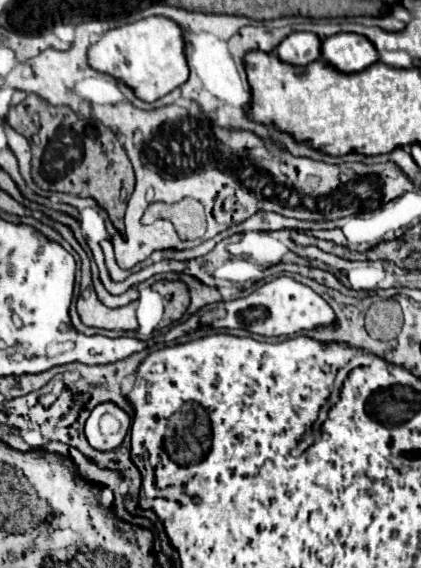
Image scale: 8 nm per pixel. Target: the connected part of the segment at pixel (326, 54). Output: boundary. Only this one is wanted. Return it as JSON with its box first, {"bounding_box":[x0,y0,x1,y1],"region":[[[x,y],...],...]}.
{"bounding_box":[320,33,378,73],"region":[[[336,33],[322,41],[320,57],[340,73],[358,73],[376,63],[378,51],[362,35]]]}

